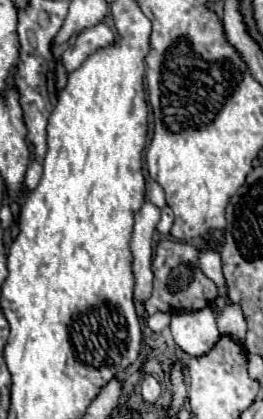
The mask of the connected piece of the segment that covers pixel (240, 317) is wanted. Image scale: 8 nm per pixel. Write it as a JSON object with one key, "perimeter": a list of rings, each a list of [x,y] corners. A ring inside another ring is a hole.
{"perimeter":[[[240,304],[224,306],[216,314],[216,324],[218,324],[220,332],[226,332],[226,334],[234,336],[234,340],[238,340],[238,342],[244,342],[246,322],[244,322],[244,314],[242,314],[242,306]]]}

